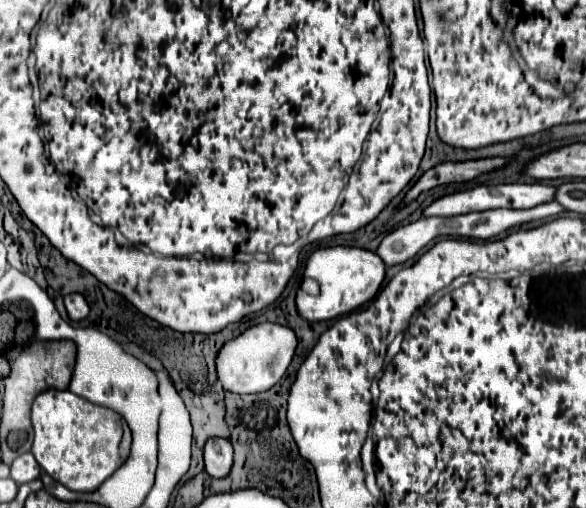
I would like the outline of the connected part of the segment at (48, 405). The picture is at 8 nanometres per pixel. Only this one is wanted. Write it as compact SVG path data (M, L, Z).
M44 391L32 405L34 445L38 465L70 491L98 489L128 457L130 429L112 409L94 405L70 391Z

